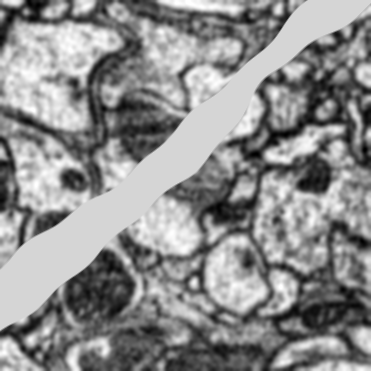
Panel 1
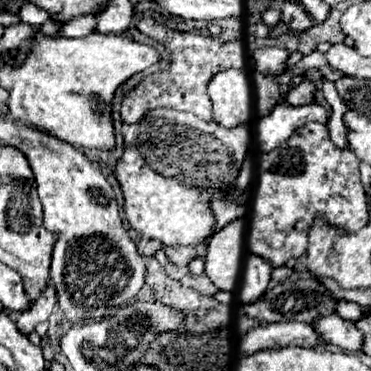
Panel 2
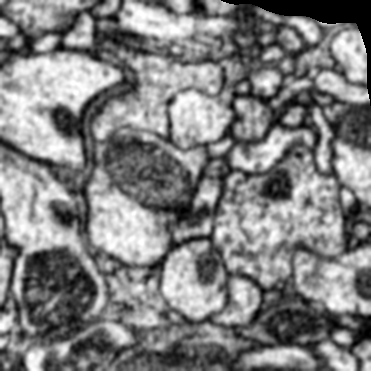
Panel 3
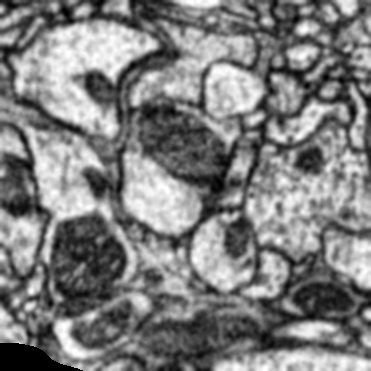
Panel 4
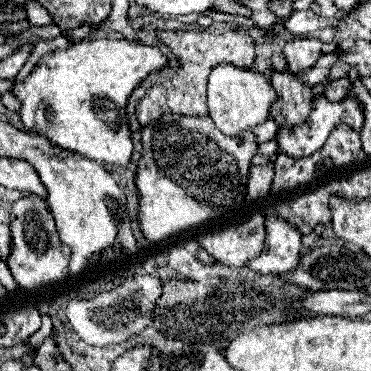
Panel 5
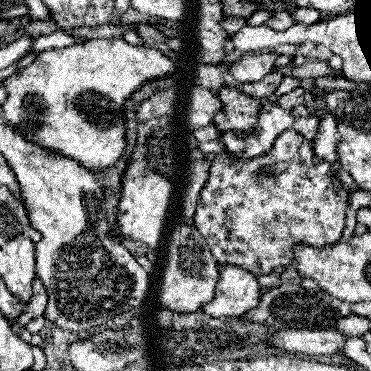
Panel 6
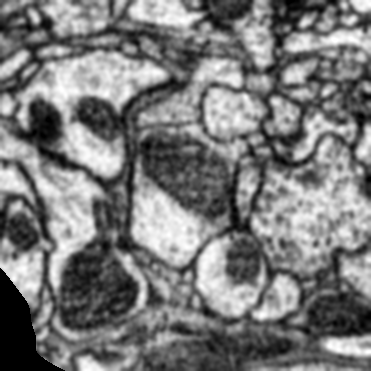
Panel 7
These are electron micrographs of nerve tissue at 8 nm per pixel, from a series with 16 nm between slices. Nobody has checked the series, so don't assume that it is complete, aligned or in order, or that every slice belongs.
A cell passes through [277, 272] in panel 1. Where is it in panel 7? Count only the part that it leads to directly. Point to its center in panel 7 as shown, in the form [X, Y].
[284, 296]

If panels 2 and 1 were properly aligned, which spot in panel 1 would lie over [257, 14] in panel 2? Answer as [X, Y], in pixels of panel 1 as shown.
[267, 8]

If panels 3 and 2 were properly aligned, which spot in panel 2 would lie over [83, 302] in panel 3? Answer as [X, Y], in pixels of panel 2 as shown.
[120, 286]

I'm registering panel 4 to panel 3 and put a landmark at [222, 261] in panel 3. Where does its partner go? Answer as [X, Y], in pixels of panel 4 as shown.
[252, 232]

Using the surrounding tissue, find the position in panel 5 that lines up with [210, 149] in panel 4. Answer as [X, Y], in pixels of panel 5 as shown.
[226, 170]

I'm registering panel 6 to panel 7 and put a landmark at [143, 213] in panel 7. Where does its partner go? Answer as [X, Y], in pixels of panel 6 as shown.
[137, 205]

